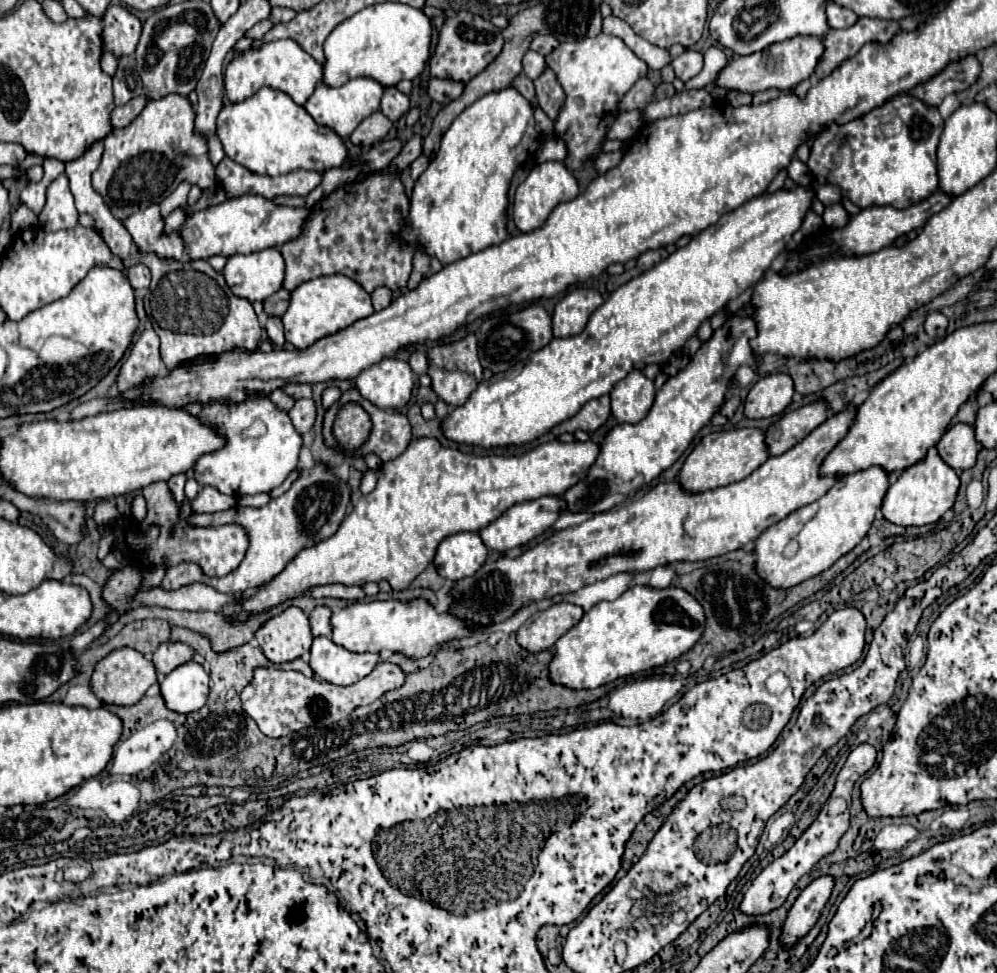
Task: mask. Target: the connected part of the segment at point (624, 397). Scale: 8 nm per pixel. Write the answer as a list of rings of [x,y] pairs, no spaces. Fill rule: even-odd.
[[[640,370],[630,372],[610,392],[612,416],[618,422],[640,422],[654,402],[654,382]]]

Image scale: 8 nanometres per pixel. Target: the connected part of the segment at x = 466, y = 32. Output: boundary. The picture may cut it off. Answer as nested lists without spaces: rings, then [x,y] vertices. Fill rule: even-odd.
[[[460,10],[454,16],[448,16],[438,32],[438,42],[434,48],[434,56],[430,58],[430,74],[434,78],[450,78],[450,80],[472,80],[480,74],[502,50],[504,40],[498,40],[502,30],[492,22],[476,16],[468,10]]]

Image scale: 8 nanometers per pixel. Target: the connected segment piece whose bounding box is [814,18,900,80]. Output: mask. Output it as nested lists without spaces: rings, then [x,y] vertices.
[[[858,18],[858,22],[844,30],[830,28],[824,36],[824,56],[816,68],[814,78],[820,80],[830,74],[838,64],[852,58],[866,42],[886,44],[900,30],[898,22],[880,18]]]

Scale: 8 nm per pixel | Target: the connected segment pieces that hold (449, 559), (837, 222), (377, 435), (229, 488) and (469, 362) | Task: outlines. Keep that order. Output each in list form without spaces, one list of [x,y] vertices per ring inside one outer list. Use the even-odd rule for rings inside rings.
[[[458,532],[446,536],[436,550],[434,566],[446,580],[472,576],[488,558],[488,550],[476,532]]]
[[[841,203],[828,206],[822,214],[824,224],[830,229],[843,228],[850,219],[850,214],[844,210]]]
[[[356,388],[344,392],[340,404],[346,404],[346,402],[354,402],[354,404],[362,406],[370,414],[370,420],[372,420],[370,436],[360,446],[360,456],[374,452],[380,456],[382,462],[390,462],[406,450],[406,446],[412,440],[412,426],[410,426],[406,414],[402,414],[398,410],[376,408],[372,402],[362,398]]]
[[[248,392],[246,400],[242,402],[208,402],[208,404],[200,404],[200,402],[190,402],[186,404],[182,410],[186,410],[188,414],[196,416],[204,426],[210,426],[212,430],[216,430],[222,438],[226,438],[226,444],[214,452],[202,454],[196,464],[194,464],[194,478],[202,484],[202,486],[214,486],[224,494],[230,496],[242,496],[242,494],[260,494],[260,492],[270,492],[272,488],[280,486],[286,476],[296,470],[298,464],[298,454],[302,448],[302,436],[298,434],[298,430],[294,430],[294,424],[290,422],[288,412],[280,410],[266,394],[258,394],[258,392]],[[254,420],[260,420],[266,426],[266,432],[262,436],[256,438],[242,438],[242,430],[248,428]]]
[[[470,332],[466,338],[450,344],[440,344],[428,350],[428,376],[432,378],[432,390],[450,406],[462,406],[466,398],[478,388],[482,380],[482,366],[478,360],[478,340]]]

